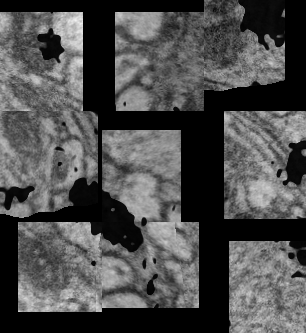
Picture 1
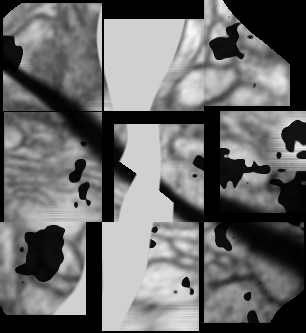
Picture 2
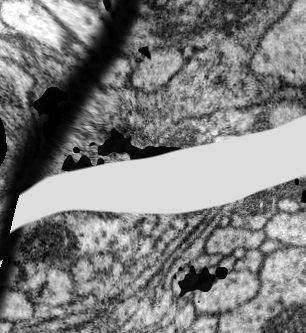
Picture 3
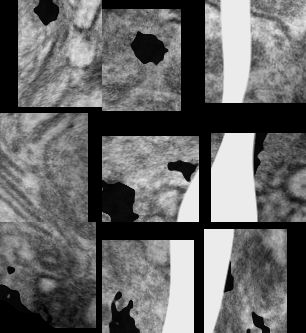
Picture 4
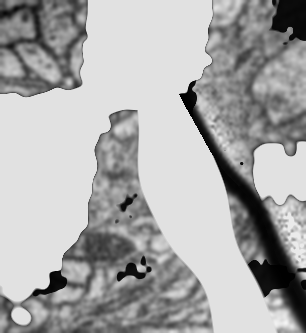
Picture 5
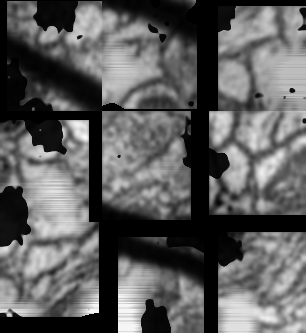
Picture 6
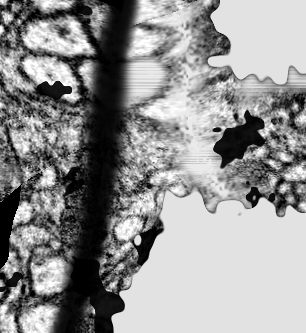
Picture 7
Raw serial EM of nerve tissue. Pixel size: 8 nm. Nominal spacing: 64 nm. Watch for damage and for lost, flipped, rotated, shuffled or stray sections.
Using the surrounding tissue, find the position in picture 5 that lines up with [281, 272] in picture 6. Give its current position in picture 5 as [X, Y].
[179, 280]

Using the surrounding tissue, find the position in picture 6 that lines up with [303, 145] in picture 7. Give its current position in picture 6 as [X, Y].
[183, 187]

